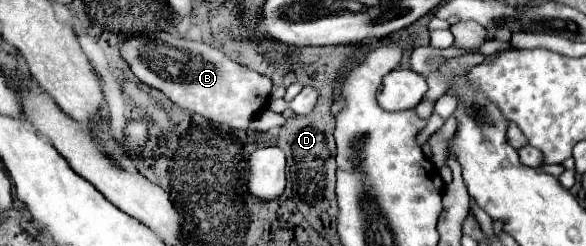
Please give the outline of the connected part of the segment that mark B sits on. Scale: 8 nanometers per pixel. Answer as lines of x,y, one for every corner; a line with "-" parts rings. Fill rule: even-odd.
166,31
136,35
122,43
122,59
148,87
162,91
170,101
202,115
224,129
246,129
248,121
266,107
272,81
228,59
220,49
200,41
186,41

